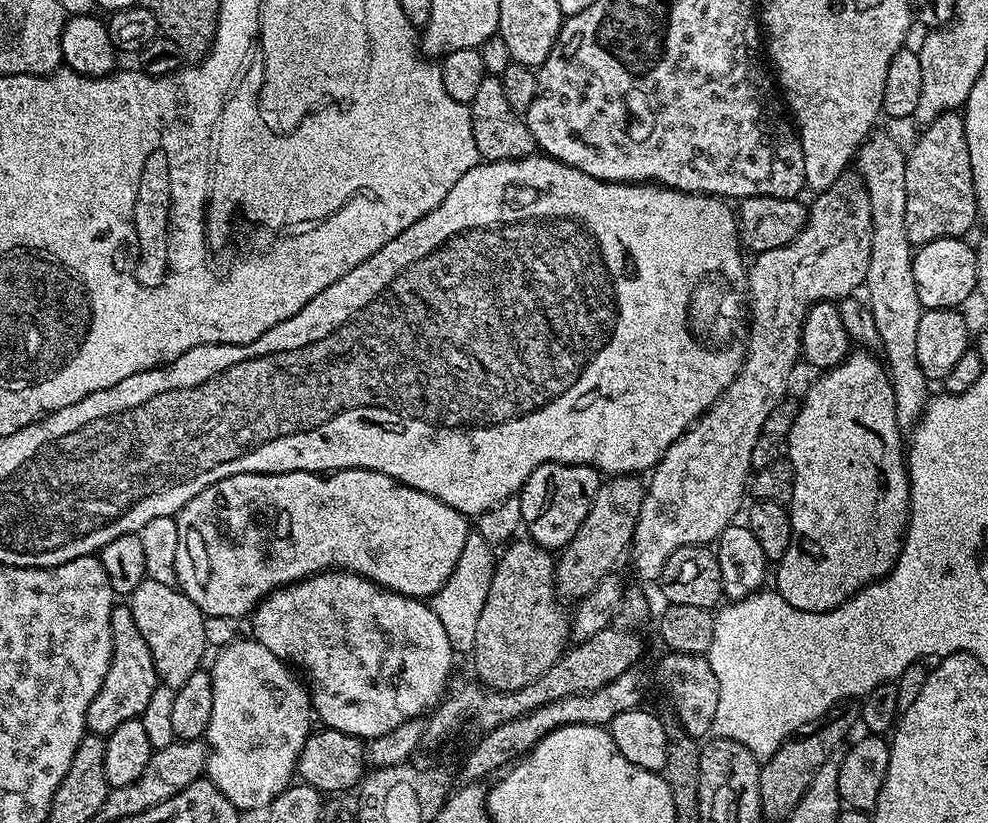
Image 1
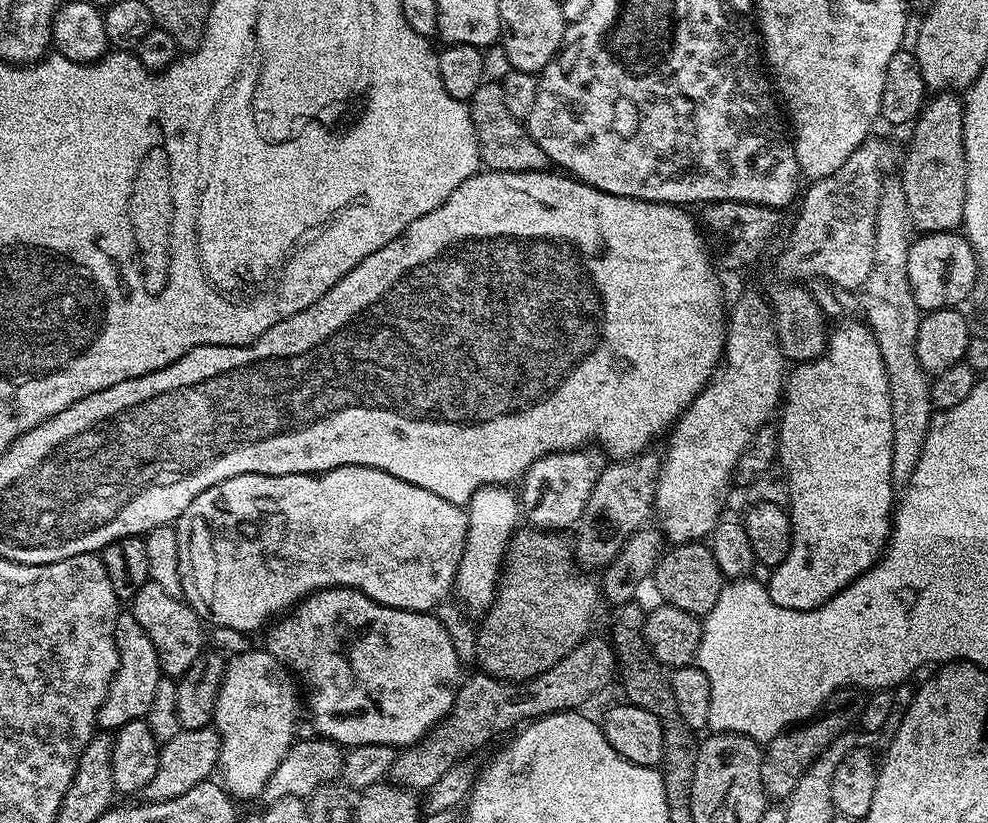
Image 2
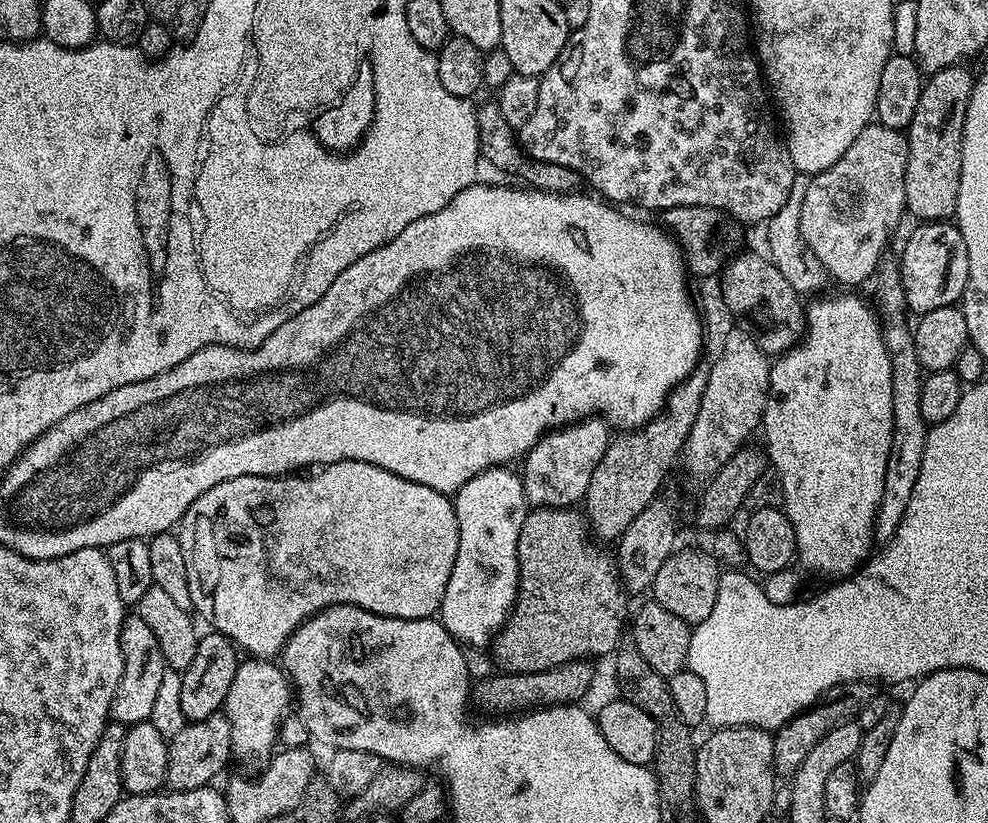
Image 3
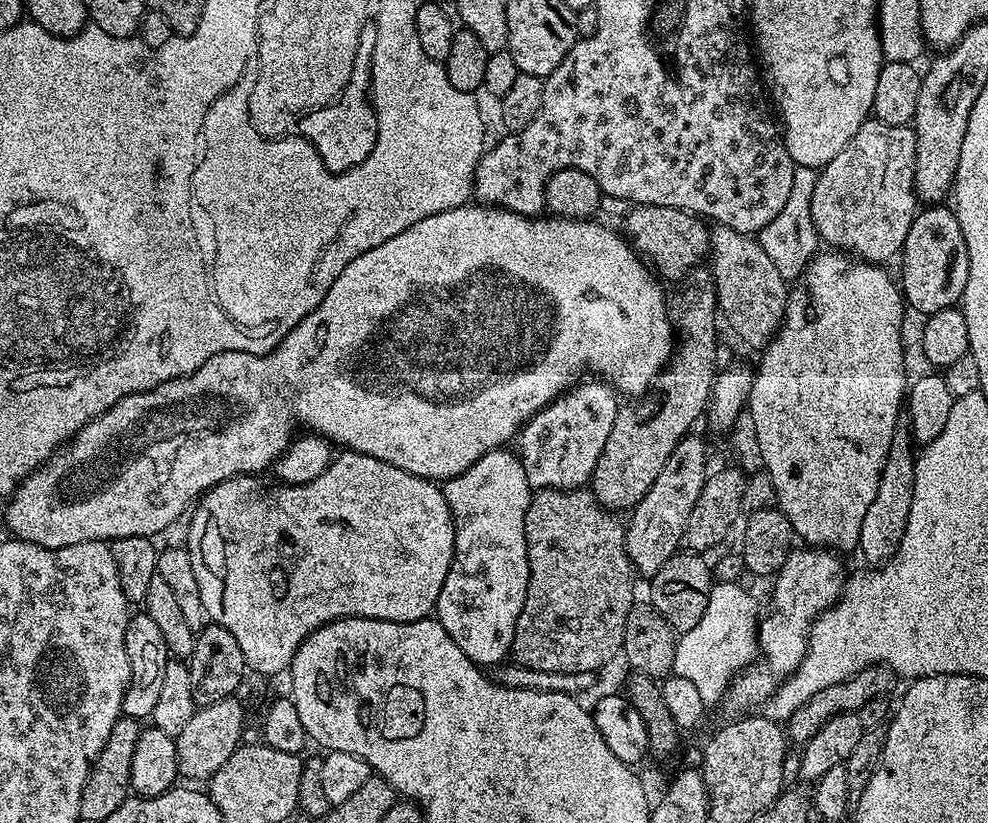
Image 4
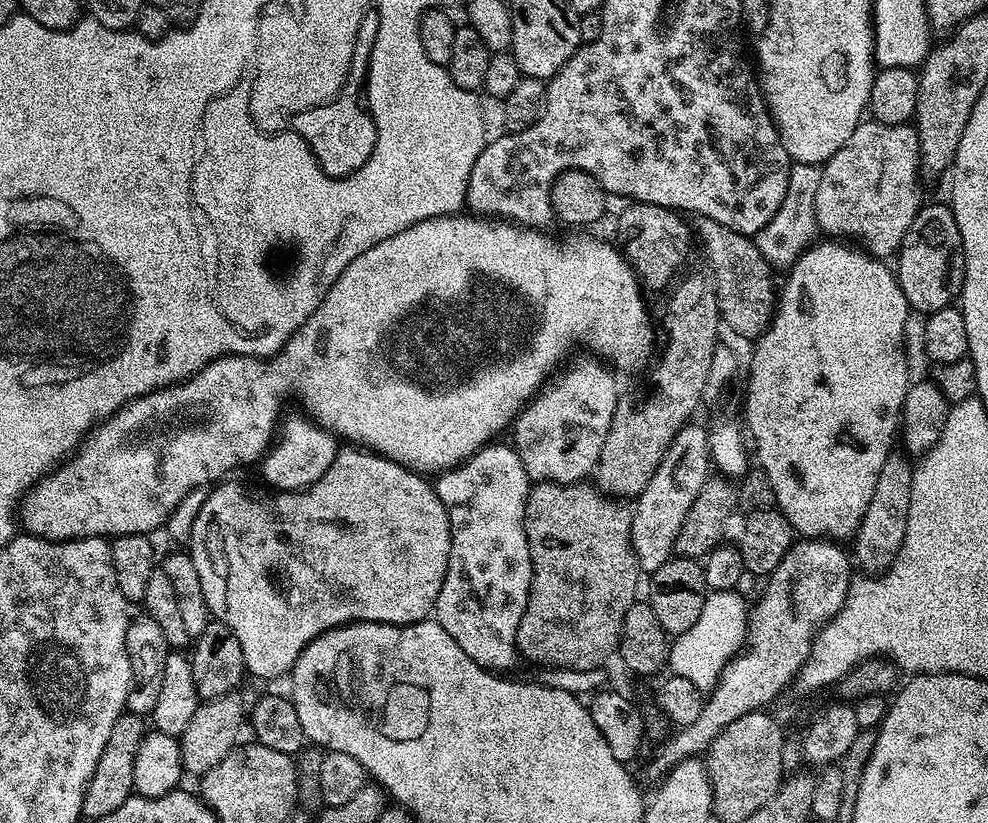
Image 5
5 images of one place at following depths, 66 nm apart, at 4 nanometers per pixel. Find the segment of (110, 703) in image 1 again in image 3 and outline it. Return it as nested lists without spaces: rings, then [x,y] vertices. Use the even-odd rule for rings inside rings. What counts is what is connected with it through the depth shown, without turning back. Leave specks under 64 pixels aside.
[[[135,614],[125,615],[120,635],[124,669],[122,678],[118,682],[118,690],[112,699],[111,719],[115,723],[131,726],[140,724],[150,718],[150,710],[154,710],[158,685],[162,683],[162,674],[166,670],[162,650],[158,650],[158,638],[150,631],[150,626],[142,622],[142,618]]]

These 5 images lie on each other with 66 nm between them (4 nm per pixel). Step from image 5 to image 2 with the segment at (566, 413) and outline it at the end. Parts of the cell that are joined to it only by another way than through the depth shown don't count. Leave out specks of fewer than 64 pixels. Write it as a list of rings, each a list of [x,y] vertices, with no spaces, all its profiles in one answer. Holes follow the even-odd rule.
[[[596,446],[574,448],[570,452],[551,452],[535,460],[524,473],[519,485],[521,488],[518,488],[523,519],[531,527],[545,530],[571,529],[579,524],[586,502],[590,502],[590,490],[594,490],[594,482],[600,477],[605,460],[605,453]]]

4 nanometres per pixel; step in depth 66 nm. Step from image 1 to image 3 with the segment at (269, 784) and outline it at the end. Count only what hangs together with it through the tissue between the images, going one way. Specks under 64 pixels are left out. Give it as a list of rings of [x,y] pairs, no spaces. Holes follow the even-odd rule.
[[[268,658],[245,659],[234,674],[230,694],[226,694],[222,712],[232,727],[232,754],[237,761],[267,761],[280,739],[280,723],[289,715],[288,703],[293,703],[294,692],[289,677],[272,664],[275,663]]]

